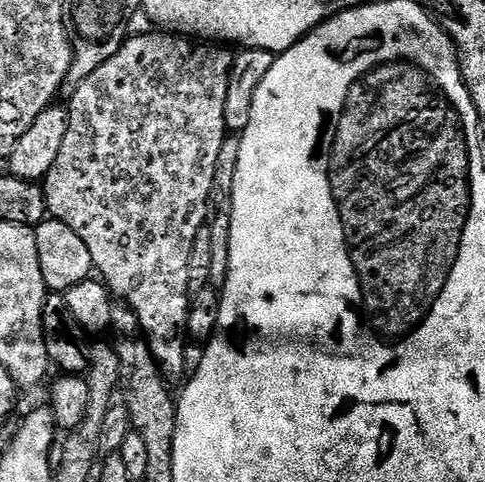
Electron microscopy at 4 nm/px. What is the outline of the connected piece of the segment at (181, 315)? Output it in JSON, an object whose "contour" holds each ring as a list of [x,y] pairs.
{"contour":[[[154,33],[158,35],[131,34],[122,47],[96,73],[75,87],[74,94],[68,99],[68,133],[64,133],[64,145],[56,157],[52,169],[48,169],[44,180],[46,193],[46,209],[49,218],[58,219],[68,229],[73,229],[84,241],[88,253],[92,253],[94,271],[111,292],[117,293],[136,313],[138,330],[141,338],[152,349],[152,357],[156,357],[156,365],[161,369],[167,380],[182,379],[184,371],[184,351],[188,344],[187,325],[191,292],[189,289],[189,258],[192,256],[192,245],[196,241],[196,233],[207,226],[210,194],[214,188],[216,177],[216,161],[220,161],[220,145],[224,145],[227,137],[224,121],[224,101],[228,98],[228,81],[232,73],[234,55],[225,46],[211,45],[206,41],[195,41],[173,33]]]}

